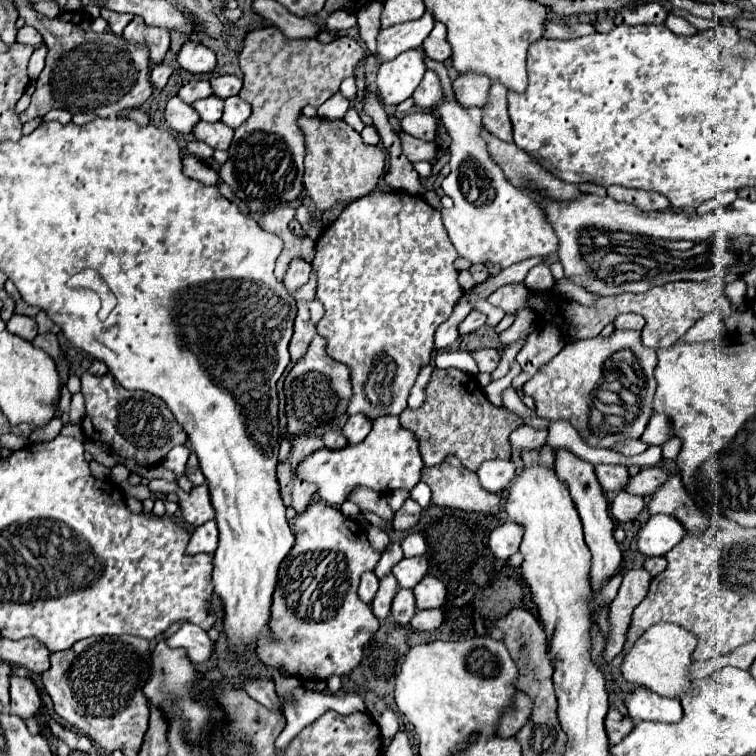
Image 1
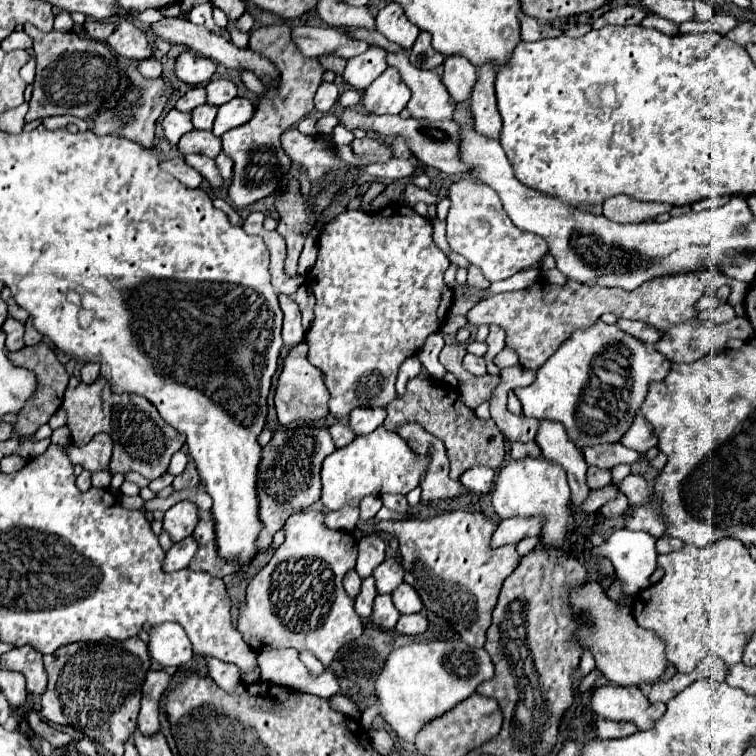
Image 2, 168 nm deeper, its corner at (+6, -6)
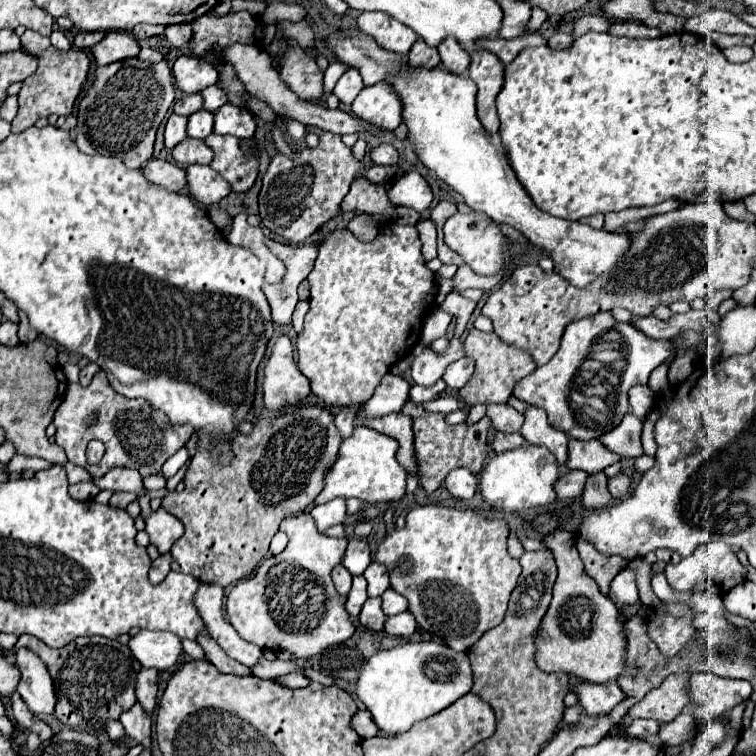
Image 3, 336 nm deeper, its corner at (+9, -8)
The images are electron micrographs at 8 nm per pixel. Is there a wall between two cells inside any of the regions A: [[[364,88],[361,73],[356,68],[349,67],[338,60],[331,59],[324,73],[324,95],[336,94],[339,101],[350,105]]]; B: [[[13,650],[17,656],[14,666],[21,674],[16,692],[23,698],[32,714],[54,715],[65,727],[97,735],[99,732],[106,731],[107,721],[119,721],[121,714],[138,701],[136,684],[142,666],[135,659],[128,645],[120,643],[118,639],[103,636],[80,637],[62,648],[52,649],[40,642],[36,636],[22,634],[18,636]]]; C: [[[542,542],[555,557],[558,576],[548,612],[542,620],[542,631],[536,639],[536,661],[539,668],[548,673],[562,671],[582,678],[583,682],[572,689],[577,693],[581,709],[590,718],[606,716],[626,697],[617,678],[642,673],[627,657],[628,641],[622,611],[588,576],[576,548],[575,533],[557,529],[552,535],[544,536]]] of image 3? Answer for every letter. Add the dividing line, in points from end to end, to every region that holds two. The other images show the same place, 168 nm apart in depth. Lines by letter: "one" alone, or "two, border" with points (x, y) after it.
A: two, border (350, 67), (338, 78), (332, 88), (332, 92)
B: two, border (15, 651), (21, 646), (26, 646), (46, 666), (53, 682), (55, 697), (54, 714)
C: two, border (583, 681), (592, 681), (594, 683), (615, 681)

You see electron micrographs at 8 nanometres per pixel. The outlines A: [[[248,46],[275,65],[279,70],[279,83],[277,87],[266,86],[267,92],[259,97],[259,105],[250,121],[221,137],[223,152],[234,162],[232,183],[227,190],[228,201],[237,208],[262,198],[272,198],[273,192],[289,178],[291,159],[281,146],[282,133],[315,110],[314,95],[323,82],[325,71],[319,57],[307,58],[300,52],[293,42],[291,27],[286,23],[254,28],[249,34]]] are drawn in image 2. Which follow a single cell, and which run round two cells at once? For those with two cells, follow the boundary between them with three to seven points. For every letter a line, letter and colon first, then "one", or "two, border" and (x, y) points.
A: one

